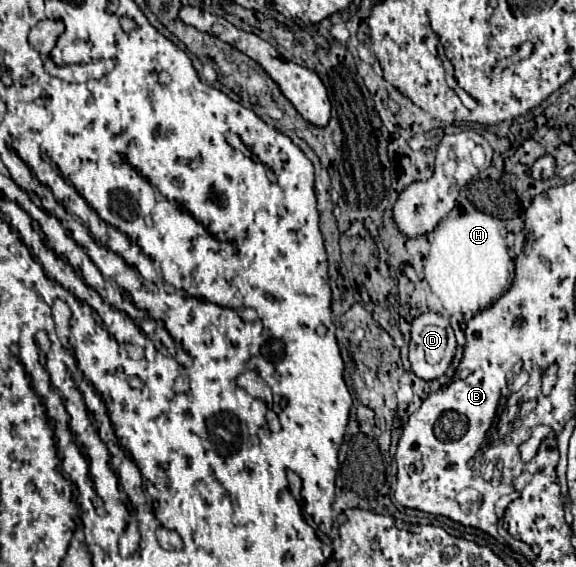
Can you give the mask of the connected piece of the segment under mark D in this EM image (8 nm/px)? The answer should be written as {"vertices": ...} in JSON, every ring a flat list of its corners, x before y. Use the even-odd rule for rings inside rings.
{"vertices":[[434,312,420,314,412,322,410,364,412,372,422,380,440,378,456,352,456,340,452,326]]}

